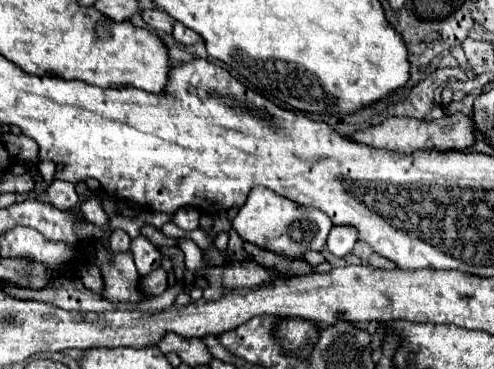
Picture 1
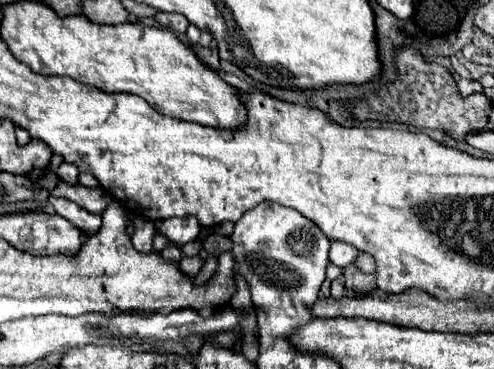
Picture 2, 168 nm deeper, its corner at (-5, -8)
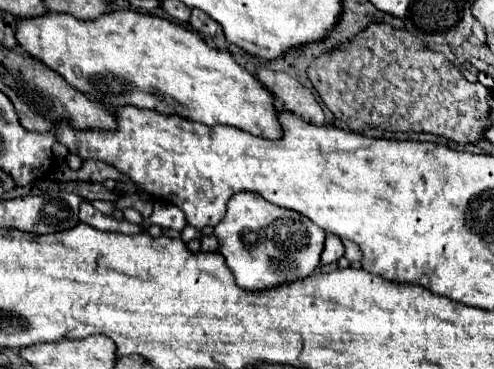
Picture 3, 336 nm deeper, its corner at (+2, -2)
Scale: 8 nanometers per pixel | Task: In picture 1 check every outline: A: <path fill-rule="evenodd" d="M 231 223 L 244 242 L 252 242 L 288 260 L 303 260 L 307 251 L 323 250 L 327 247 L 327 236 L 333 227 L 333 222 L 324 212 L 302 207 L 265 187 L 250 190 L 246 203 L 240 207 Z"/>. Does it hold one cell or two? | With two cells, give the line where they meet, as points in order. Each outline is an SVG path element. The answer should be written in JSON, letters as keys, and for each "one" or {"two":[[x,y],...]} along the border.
{"A":"one"}

